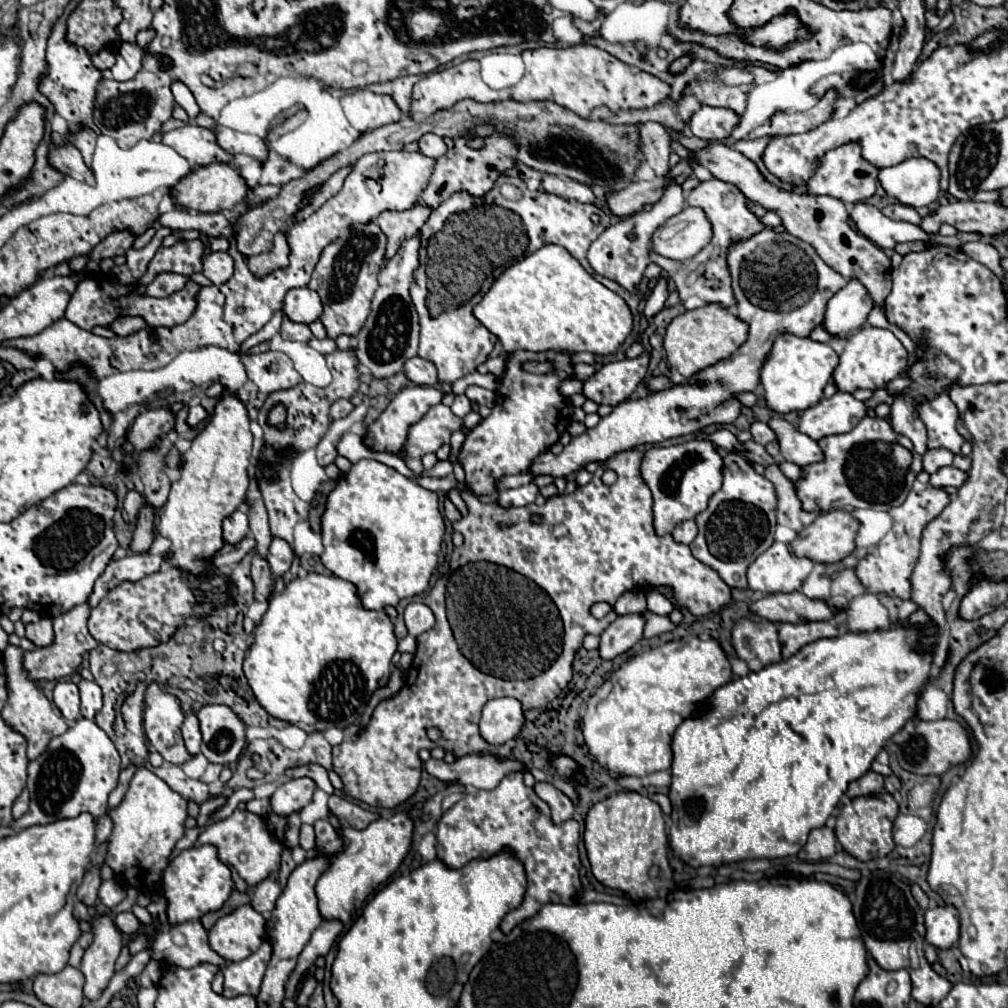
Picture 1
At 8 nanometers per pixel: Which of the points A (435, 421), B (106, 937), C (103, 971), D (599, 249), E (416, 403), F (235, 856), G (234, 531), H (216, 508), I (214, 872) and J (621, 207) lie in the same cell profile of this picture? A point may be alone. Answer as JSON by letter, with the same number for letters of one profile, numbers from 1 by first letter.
{"A":1,"B":2,"C":2,"D":3,"E":4,"F":5,"G":6,"H":7,"I":8,"J":9}

